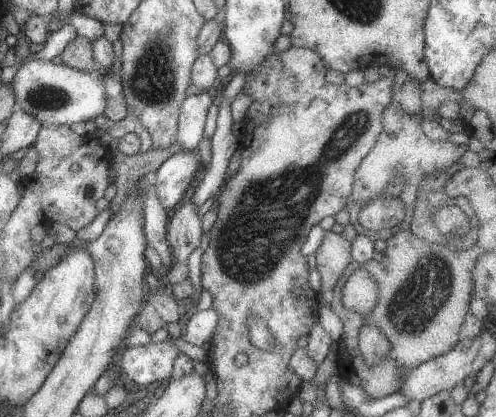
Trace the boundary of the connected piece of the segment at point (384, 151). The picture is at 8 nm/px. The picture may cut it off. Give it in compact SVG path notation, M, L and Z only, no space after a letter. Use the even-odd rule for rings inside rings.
M392 100L388 106L385 106L382 115L382 132L356 169L351 193L346 199L345 209L349 213L349 223L357 235L365 236L372 242L387 241L395 232L409 228L416 191L422 178L452 166L468 150L467 144L457 145L449 141L430 140L423 134L420 122L421 120L404 114L396 101ZM378 197L400 199L406 216L391 229L369 231L358 224L358 213L367 202Z

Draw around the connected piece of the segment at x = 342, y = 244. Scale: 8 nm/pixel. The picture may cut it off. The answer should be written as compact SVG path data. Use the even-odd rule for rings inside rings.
M325 231L324 238L315 252L315 259L315 269L321 277L319 293L331 292L337 280L343 275L345 266L352 262L350 242L341 234Z

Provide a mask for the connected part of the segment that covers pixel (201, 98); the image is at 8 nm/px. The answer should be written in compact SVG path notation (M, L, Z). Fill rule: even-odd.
M203 92L201 94L195 94L195 96L187 96L178 109L178 118L176 121L176 132L173 143L181 147L180 151L192 152L198 146L202 140L204 121L206 117L206 111L212 104L213 94L212 92Z

